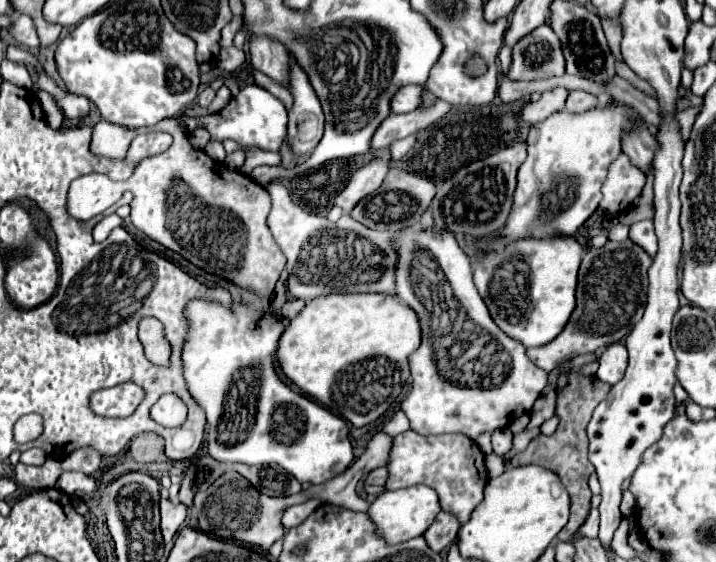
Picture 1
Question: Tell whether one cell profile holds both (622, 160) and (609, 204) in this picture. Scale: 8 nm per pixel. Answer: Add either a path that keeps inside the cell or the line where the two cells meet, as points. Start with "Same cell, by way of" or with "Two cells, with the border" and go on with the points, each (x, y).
Same cell, by way of (615, 182)

